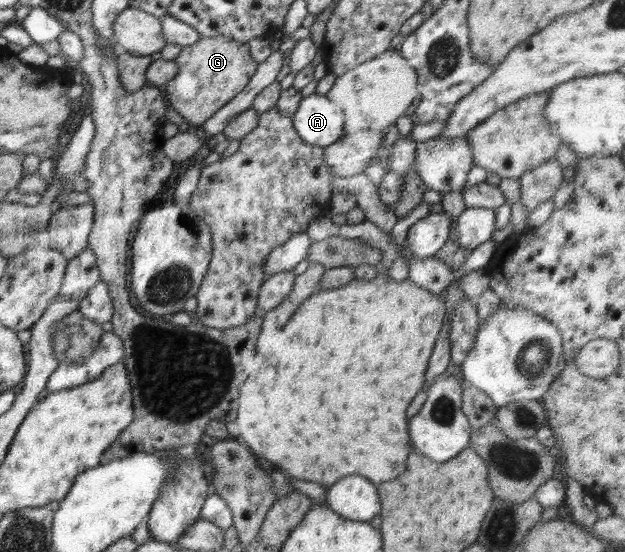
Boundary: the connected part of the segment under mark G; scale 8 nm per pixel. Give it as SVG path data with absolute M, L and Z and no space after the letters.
M217 35L216 37L200 36L199 40L192 45L183 47L178 57L175 58L178 66L178 75L166 84L164 92L168 105L179 115L182 115L183 121L189 123L190 127L200 127L203 123L216 113L227 101L238 95L250 82L250 79L257 71L258 62L250 56L248 44Z

